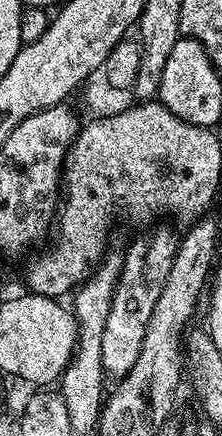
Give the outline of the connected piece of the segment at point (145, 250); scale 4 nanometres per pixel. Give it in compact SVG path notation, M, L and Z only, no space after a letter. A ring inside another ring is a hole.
M153 226L151 229L153 231L148 231L145 233L141 239L136 239L132 244L129 245L128 251L123 252L124 256L124 265L120 270L120 277L118 279L118 285L116 286L116 292L112 298L112 305L110 307L110 314L106 317L106 333L102 333L102 365L104 366L105 376L112 377L122 377L130 368L134 365L134 361L138 361L138 353L142 353L142 337L144 336L144 330L146 325L150 325L150 315L154 313L154 304L158 302L158 296L161 295L163 287L166 285L166 277L170 277L170 265L174 261L176 256L176 244L178 242L177 232L172 232L168 227L156 227Z

